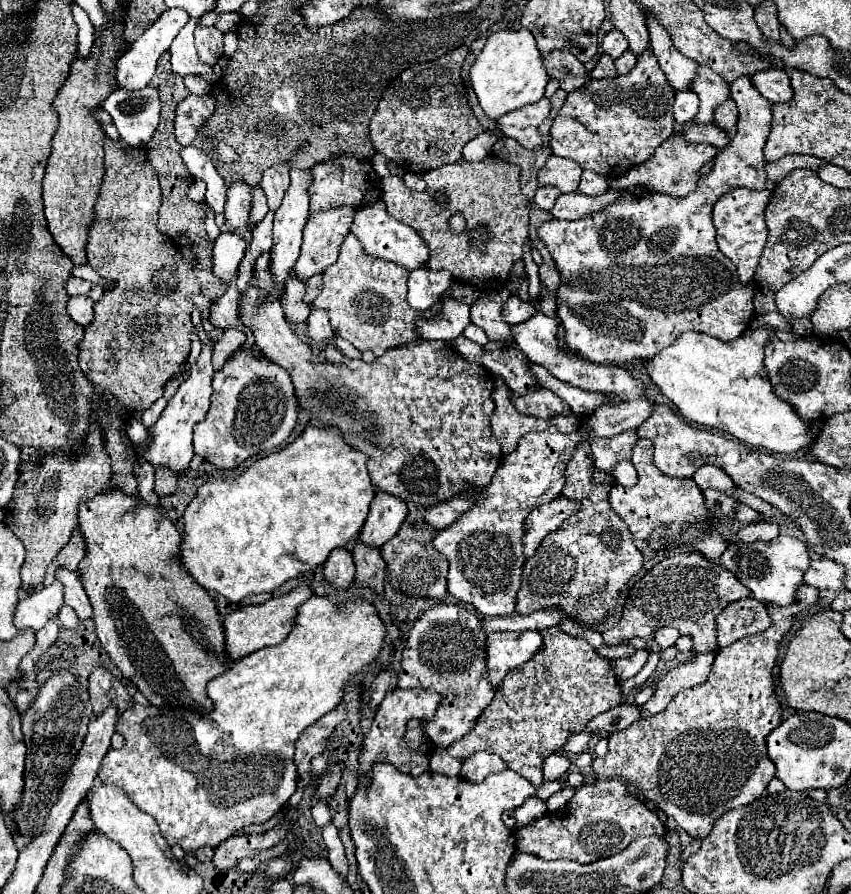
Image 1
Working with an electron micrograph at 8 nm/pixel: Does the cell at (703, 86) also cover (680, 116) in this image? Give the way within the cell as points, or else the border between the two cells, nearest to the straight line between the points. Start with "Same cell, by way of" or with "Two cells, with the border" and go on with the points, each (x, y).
Two cells, with the border (690, 90), (693, 91), (693, 93), (696, 93), (697, 97), (699, 97), (700, 99), (700, 107), (698, 113), (695, 115), (695, 118), (693, 120)

